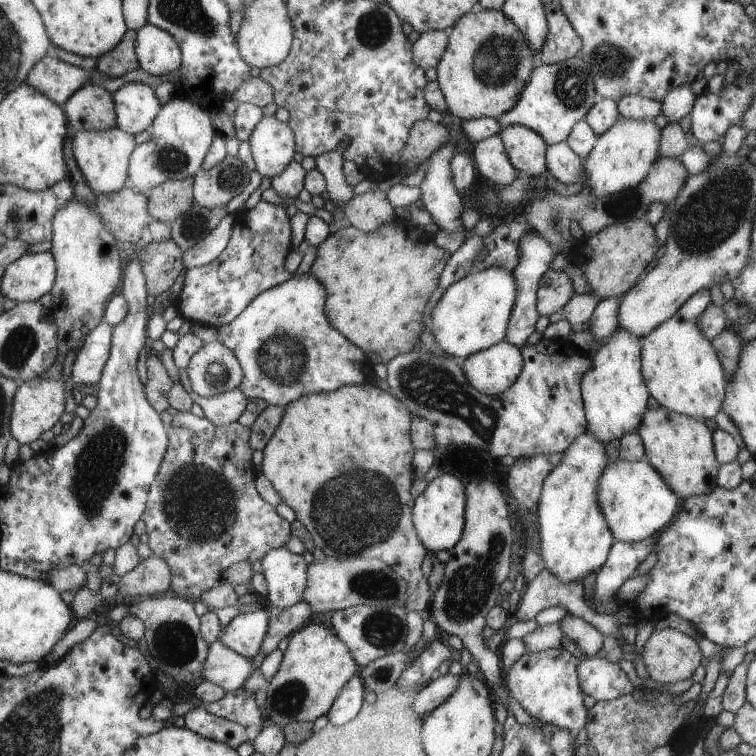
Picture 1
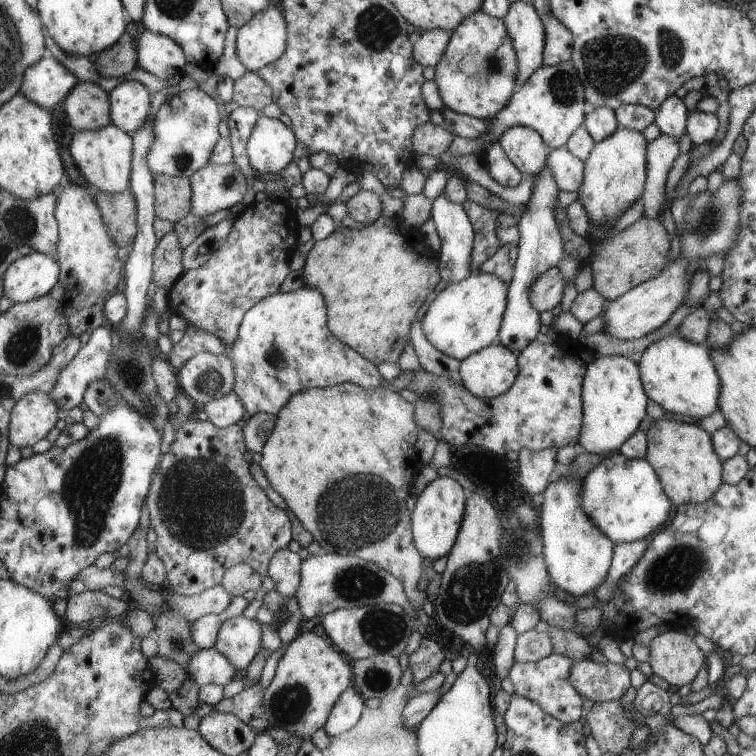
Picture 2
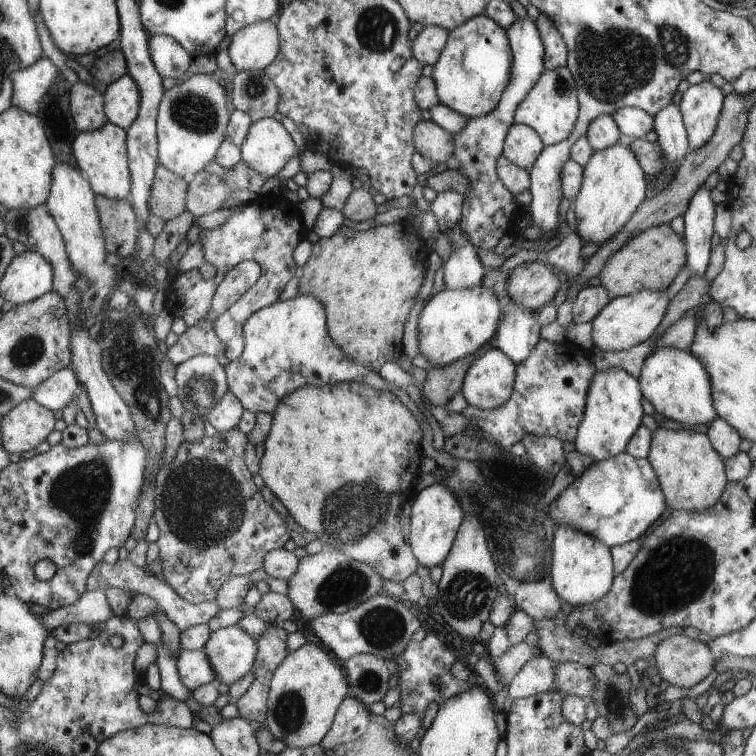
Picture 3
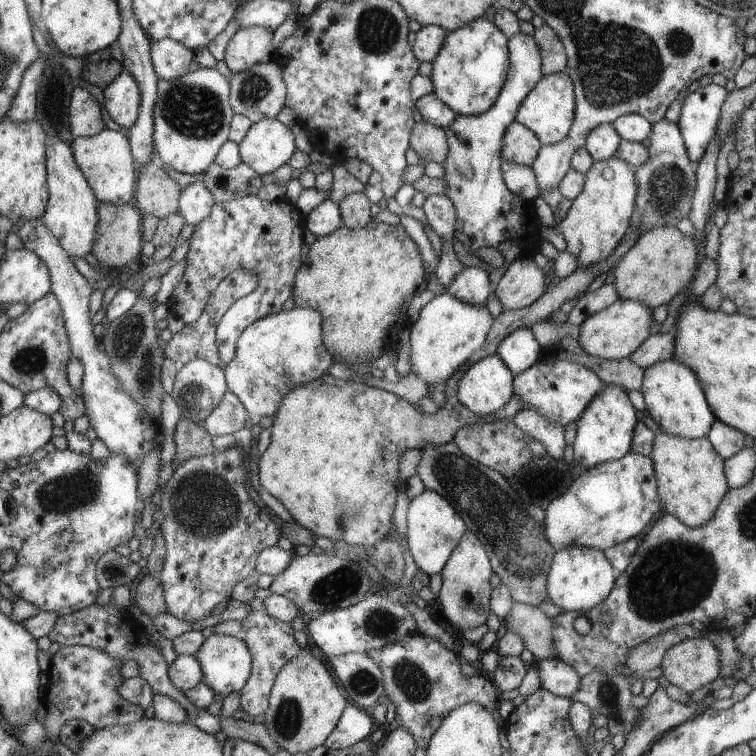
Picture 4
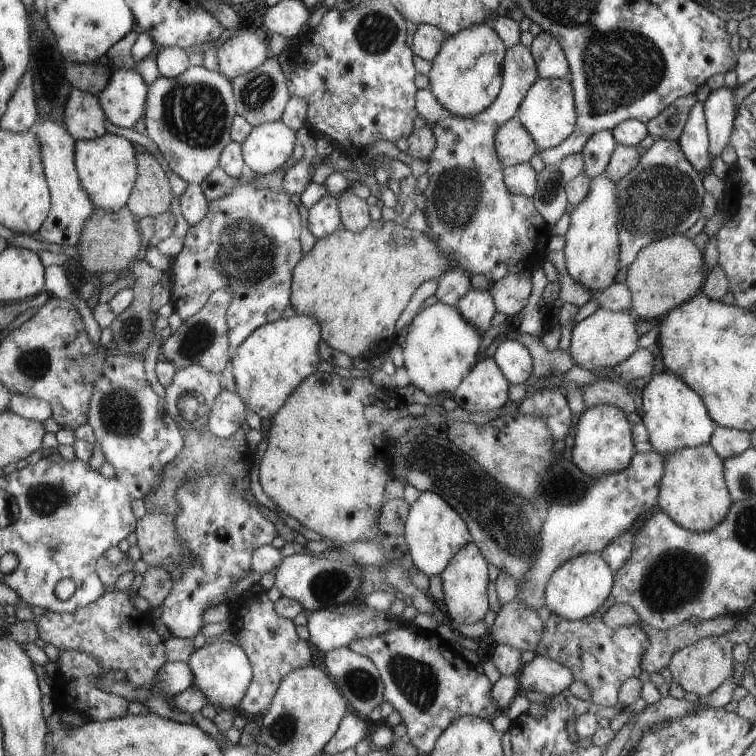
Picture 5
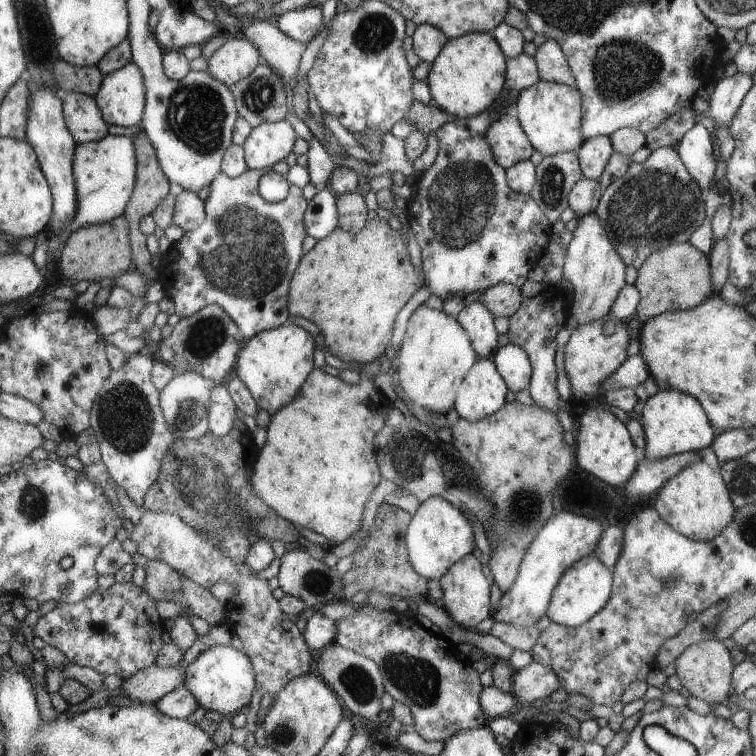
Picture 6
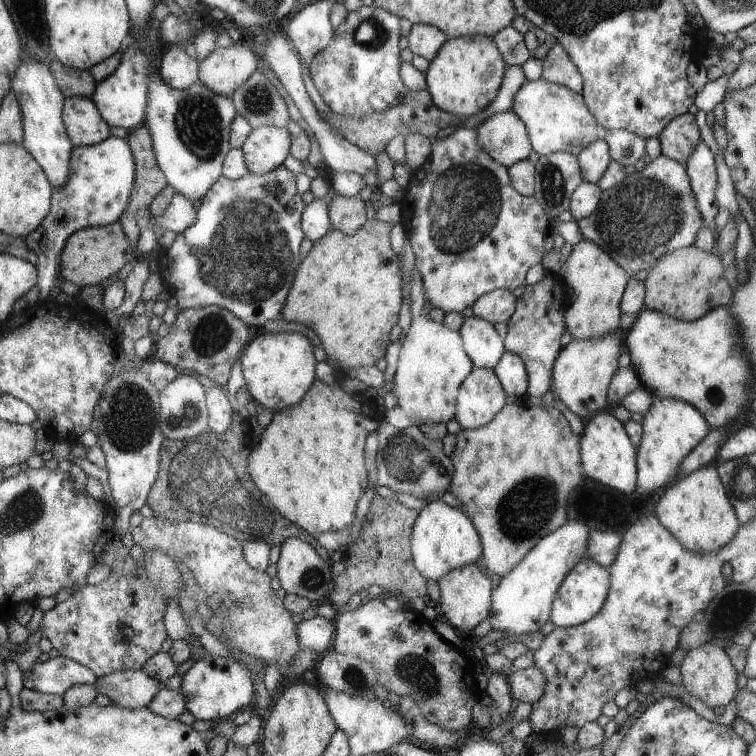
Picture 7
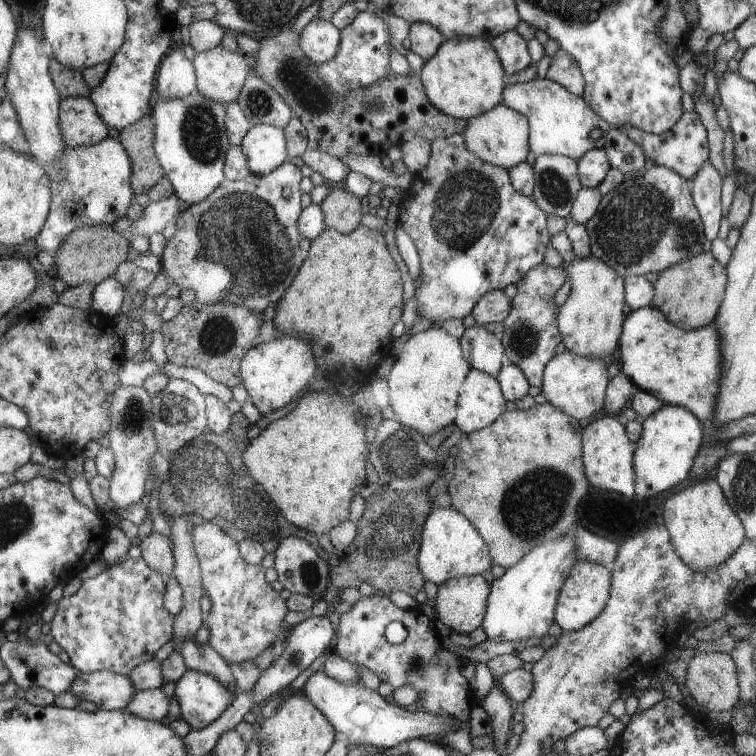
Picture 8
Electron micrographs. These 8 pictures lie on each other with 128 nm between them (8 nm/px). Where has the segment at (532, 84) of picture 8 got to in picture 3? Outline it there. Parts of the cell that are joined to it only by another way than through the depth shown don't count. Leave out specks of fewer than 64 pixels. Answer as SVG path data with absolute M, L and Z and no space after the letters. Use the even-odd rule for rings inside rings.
M567 66L551 71L544 70L531 88L531 92L519 104L515 112L515 122L535 129L545 145L553 145L568 138L579 116L578 89L575 84L575 75Z

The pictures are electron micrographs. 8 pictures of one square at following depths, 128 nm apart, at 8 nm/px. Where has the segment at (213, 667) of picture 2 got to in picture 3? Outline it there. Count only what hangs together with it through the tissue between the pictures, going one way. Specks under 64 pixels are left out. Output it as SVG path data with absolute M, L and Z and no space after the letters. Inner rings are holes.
M182 649L176 659L180 678L190 691L203 684L217 681L208 655L202 649Z

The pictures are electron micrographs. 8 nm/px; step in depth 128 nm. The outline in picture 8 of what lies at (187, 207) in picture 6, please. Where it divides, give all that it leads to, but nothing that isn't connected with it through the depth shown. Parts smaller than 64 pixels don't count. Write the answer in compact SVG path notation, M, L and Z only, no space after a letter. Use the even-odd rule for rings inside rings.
M176 197L148 201L140 218L132 224L132 237L138 234L150 237L156 232L161 233L168 222L177 221L177 216L181 211L178 210L178 197Z

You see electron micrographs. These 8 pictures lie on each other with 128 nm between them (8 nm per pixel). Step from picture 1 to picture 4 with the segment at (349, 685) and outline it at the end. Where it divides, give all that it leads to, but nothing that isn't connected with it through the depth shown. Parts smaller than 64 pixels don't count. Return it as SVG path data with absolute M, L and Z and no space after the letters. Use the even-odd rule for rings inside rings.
M349 702L324 745L330 750L348 750L356 742L368 739L376 725L369 710Z

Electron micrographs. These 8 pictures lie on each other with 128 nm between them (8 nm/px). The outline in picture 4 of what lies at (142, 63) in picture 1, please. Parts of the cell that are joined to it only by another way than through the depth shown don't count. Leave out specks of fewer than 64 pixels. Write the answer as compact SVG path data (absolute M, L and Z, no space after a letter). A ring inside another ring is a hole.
M174 39L151 41L151 59L159 79L176 80L188 72L194 54Z

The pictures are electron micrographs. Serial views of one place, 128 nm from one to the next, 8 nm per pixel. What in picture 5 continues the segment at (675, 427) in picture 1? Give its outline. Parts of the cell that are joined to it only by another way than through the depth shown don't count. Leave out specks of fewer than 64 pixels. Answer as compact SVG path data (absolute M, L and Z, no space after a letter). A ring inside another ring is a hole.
M708 443L679 449L664 456L665 474L660 484L659 509L677 525L695 533L711 531L722 523L734 501L724 480L724 460L715 448Z

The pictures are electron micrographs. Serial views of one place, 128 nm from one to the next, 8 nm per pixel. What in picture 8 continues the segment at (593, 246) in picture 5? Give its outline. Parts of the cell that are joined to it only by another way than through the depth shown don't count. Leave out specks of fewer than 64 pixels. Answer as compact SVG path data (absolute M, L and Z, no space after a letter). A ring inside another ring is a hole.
M592 254L586 258L566 262L564 268L571 280L570 294L560 307L559 327L566 350L578 356L606 358L618 348L623 336L622 306L624 306L624 279L618 272Z

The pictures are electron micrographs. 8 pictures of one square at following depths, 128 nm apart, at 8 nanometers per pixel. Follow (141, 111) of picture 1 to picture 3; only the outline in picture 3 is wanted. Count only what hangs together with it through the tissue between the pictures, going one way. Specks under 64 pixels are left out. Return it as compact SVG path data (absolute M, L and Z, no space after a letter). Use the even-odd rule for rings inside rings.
M122 75L107 85L104 98L110 123L128 128L138 118L142 93L132 75Z

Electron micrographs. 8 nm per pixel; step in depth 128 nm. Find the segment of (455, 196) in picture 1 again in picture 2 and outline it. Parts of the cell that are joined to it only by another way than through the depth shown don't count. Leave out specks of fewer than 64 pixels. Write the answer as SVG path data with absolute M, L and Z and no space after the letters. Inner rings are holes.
M444 194L437 196L432 202L431 216L441 238L441 249L438 252L439 273L444 282L454 284L464 280L471 273L471 254L475 235L473 226L463 205L453 203Z

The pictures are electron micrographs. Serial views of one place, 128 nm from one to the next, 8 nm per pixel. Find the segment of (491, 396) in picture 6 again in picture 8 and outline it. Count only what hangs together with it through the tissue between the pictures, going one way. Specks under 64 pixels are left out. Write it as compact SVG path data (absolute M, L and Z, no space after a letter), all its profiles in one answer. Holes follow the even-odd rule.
M471 369L459 391L455 424L465 433L490 427L508 409L506 401L496 377Z

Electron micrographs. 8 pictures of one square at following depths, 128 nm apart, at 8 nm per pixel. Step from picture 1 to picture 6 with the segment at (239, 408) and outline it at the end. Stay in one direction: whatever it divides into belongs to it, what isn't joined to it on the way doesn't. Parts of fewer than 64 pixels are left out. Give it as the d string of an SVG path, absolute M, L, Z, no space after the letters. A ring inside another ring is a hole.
M216 385L211 390L210 400L208 430L216 436L227 435L238 421L235 401L232 400L231 393L225 385Z

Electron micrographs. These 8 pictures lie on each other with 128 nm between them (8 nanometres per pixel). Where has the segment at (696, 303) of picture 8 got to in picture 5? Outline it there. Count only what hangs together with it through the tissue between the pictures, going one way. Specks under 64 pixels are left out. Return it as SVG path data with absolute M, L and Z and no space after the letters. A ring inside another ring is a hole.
M685 234L667 236L644 247L626 270L625 283L632 293L631 310L638 319L647 321L690 300L705 282L702 252Z

